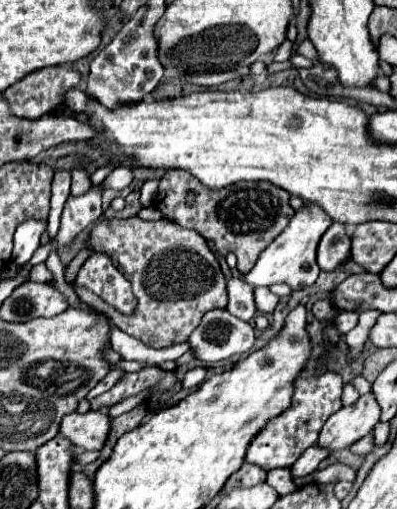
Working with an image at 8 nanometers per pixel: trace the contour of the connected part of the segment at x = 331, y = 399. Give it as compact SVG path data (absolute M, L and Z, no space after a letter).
M334 372L316 374L306 380L298 378L296 386L294 386L292 406L284 414L280 414L278 418L272 418L266 424L266 428L250 442L246 462L256 464L264 470L290 468L306 448L316 444L318 434L320 434L324 422L328 420L328 416L332 416L334 412L338 412L342 408L342 404L340 404L342 388L344 388L344 382Z

